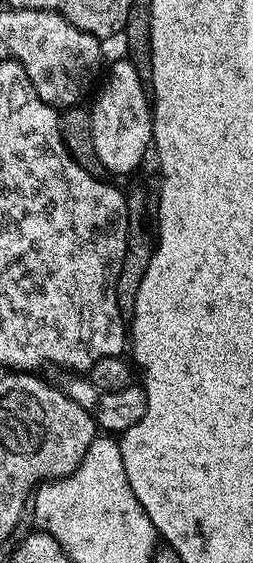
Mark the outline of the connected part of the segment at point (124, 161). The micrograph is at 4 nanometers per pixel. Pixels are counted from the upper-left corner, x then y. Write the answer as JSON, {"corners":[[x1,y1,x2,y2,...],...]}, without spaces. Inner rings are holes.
{"corners":[[124,60,125,62,117,62,109,70,109,83,101,90,101,95,97,98,97,103,91,106,91,113,93,116,93,131,95,132,95,148,99,152,99,160,103,160,103,164,109,169,110,175,116,176,116,174,129,174,141,161,145,158,145,153,150,153,151,147,153,146,153,112,151,109,151,98,150,95,143,88,143,84,139,80,139,72,136,66,133,65,132,61]]}

